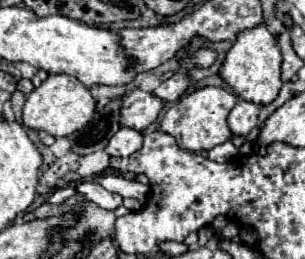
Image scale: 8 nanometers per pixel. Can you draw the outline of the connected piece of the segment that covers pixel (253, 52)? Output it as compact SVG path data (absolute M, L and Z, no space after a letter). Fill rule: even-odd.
M261 23L253 29L241 31L237 35L237 41L227 53L227 59L221 67L223 81L235 91L235 95L243 101L257 103L257 105L269 105L283 85L281 81L281 51L275 41L275 37L267 31L267 27Z

